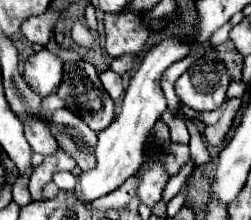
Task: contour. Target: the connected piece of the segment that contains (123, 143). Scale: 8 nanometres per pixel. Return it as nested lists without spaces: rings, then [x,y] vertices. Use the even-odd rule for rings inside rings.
[[[167,37],[159,45],[151,47],[145,53],[141,67],[131,77],[131,83],[125,91],[121,113],[113,119],[113,123],[107,129],[103,129],[99,133],[99,143],[95,149],[97,167],[83,173],[79,179],[79,185],[81,185],[79,195],[83,201],[95,201],[95,199],[115,191],[117,187],[121,187],[125,183],[125,179],[129,179],[131,175],[135,175],[139,171],[139,167],[143,163],[143,147],[147,143],[147,137],[151,135],[151,129],[157,123],[157,119],[161,117],[161,113],[167,109],[167,99],[159,87],[159,77],[171,63],[183,59],[189,49],[191,49],[189,43],[175,39],[175,37]]]

